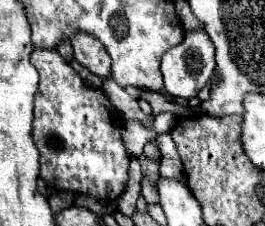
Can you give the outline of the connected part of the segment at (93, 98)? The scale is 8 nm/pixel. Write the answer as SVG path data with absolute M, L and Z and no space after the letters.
M34 49L32 65L40 73L32 123L32 137L40 151L40 177L56 189L118 199L126 191L130 167L130 155L122 141L122 117L104 91L84 85L58 51Z

